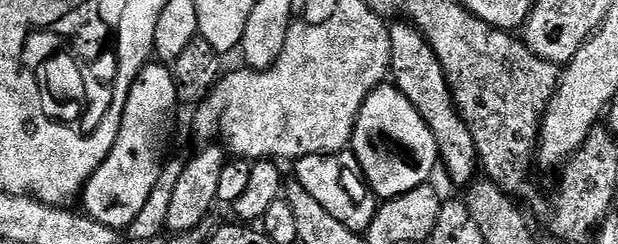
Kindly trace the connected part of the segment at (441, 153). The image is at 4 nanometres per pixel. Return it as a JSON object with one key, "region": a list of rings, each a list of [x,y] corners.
{"region":[[[396,22],[389,29],[391,50],[389,52],[390,70],[395,85],[400,92],[412,103],[421,119],[428,124],[425,128],[426,143],[432,145],[432,161],[436,164],[439,160],[448,167],[448,171],[442,164],[436,165],[430,177],[430,187],[437,199],[450,200],[456,192],[456,186],[467,187],[473,183],[472,175],[478,172],[476,159],[476,147],[474,138],[468,129],[468,123],[460,117],[451,95],[436,96],[436,90],[428,86],[428,80],[441,81],[444,70],[438,62],[438,58],[432,54],[432,48],[425,42],[420,32],[406,22]]]}

